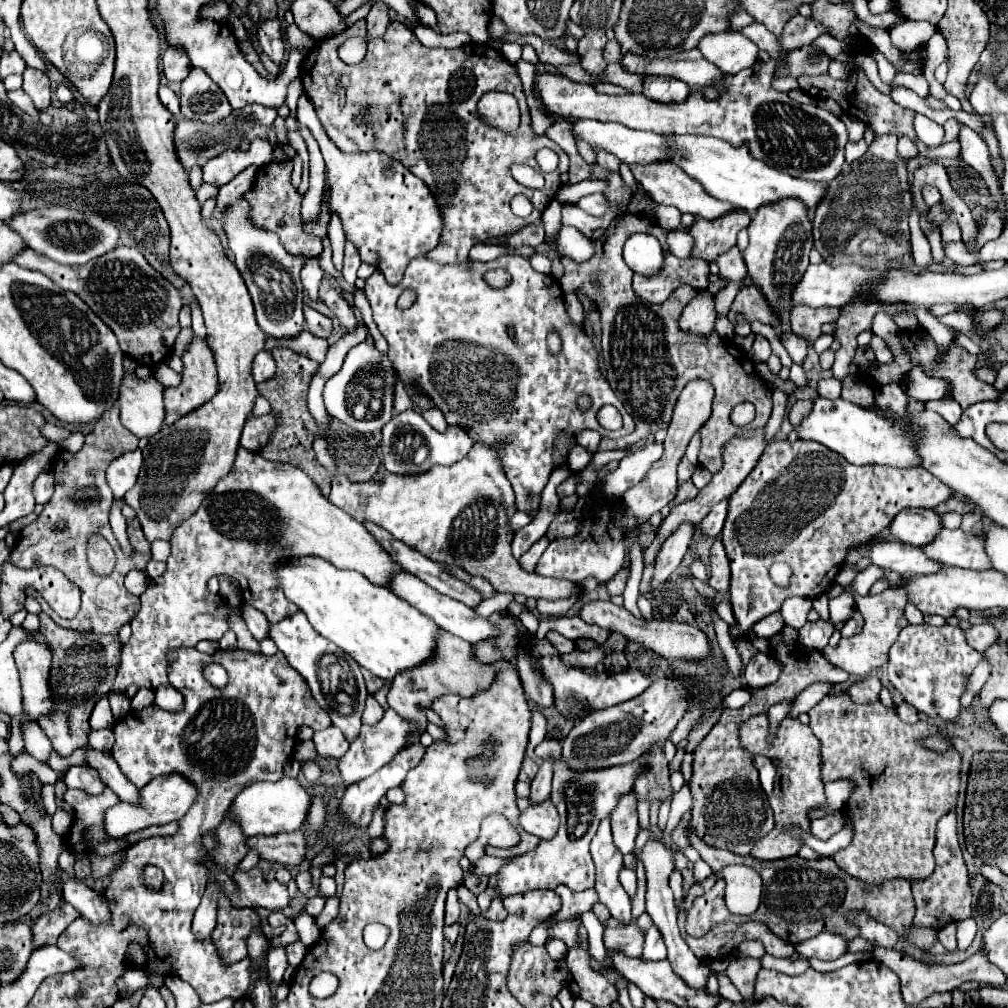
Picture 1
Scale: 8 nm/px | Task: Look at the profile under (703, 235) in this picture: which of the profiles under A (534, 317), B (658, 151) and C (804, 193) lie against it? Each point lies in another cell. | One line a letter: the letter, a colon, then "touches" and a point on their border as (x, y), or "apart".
A: apart
B: apart
C: touches (744, 209)

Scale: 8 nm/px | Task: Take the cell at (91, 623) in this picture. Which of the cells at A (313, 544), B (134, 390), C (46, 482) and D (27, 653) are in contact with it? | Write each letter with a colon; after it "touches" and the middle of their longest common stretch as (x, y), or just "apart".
A: touches (138, 609)
B: touches (124, 425)
C: touches (53, 487)
D: apart

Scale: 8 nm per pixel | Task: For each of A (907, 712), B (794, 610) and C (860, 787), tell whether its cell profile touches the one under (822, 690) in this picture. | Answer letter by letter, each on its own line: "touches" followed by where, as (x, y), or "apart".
A: apart
B: apart
C: touches (818, 702)

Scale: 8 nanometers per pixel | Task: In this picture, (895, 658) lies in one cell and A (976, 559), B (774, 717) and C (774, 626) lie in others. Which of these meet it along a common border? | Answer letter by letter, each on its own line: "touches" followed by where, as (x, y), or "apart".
A: apart
B: apart
C: apart

